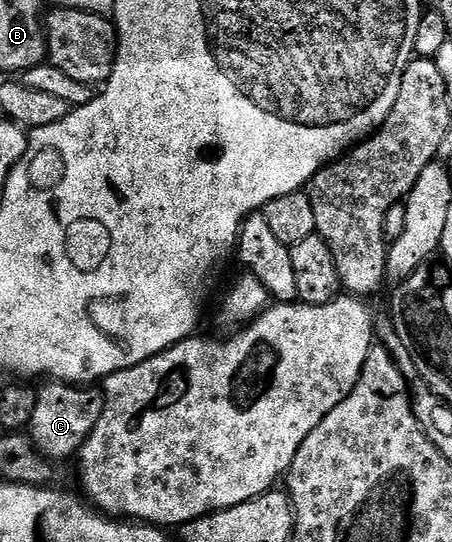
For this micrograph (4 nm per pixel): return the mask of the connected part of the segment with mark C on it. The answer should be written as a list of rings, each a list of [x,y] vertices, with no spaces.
[[[47,381],[44,384],[43,388],[38,388],[29,428],[35,448],[55,461],[65,459],[69,455],[78,456],[89,433],[93,433],[93,425],[97,425],[103,412],[103,392],[91,385],[58,381]]]

